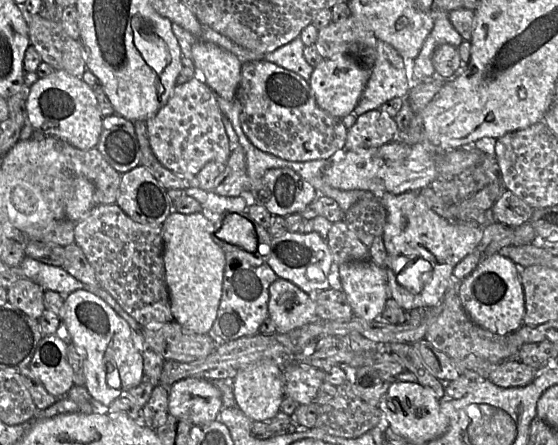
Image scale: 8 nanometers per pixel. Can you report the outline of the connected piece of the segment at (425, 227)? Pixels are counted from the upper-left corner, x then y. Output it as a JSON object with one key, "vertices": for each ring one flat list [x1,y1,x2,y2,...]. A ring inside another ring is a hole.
{"vertices":[[418,192,394,195,380,193,380,201,387,211,383,240,389,257,403,256,406,262,422,258,431,264,431,272,422,283,407,280,405,273,397,274,391,266,385,268,390,297,404,310,439,305,453,284,453,270,463,258,477,248,482,239,482,230,465,224,452,223,431,210]]}

